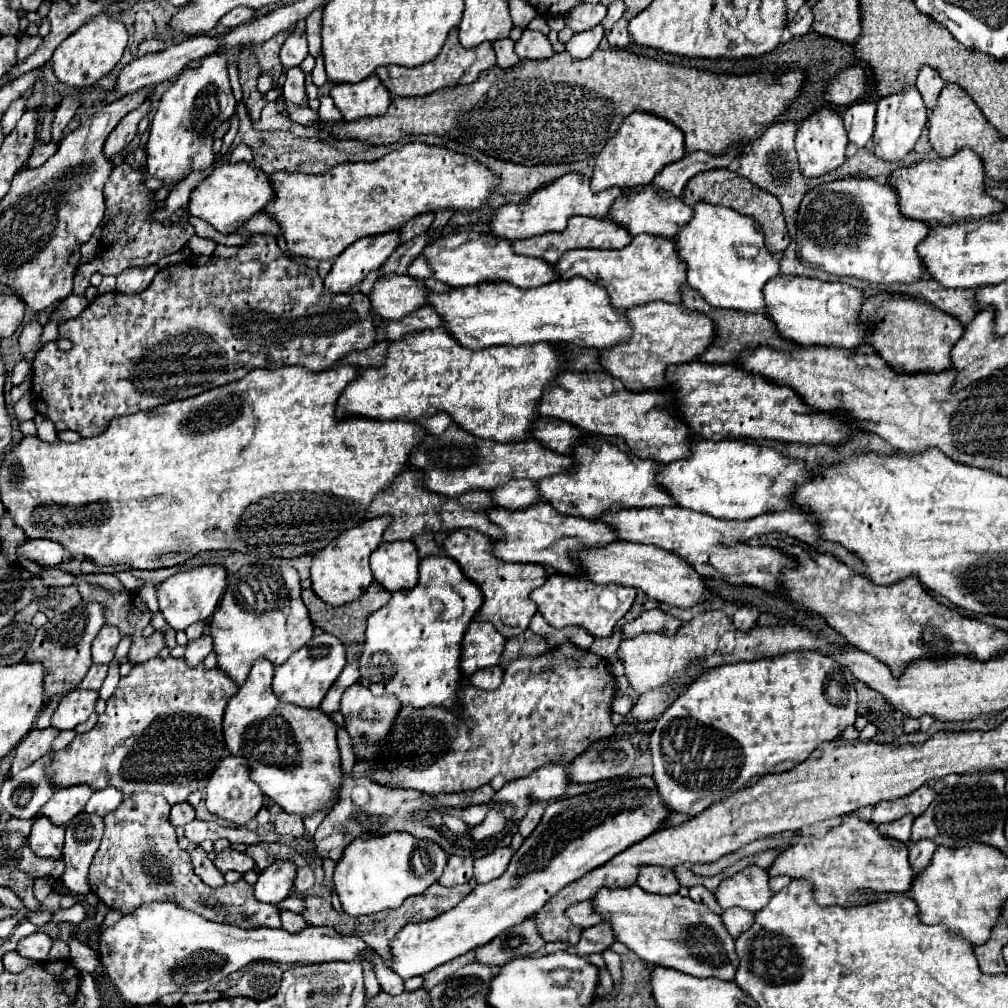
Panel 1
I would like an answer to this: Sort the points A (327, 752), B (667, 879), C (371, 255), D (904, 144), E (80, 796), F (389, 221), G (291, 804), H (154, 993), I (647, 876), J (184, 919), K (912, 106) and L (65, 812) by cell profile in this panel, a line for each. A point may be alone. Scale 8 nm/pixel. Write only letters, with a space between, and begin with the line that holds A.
A G
B I
C
D K
E L
F
H J

